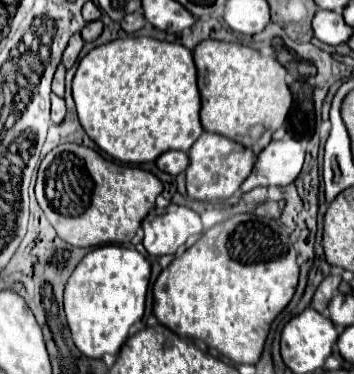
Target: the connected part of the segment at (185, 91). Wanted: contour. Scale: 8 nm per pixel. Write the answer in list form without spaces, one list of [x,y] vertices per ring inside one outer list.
[[[133,36],[95,46],[79,62],[73,100],[87,136],[119,162],[141,164],[167,150],[187,152],[203,134],[193,52],[181,44]]]

